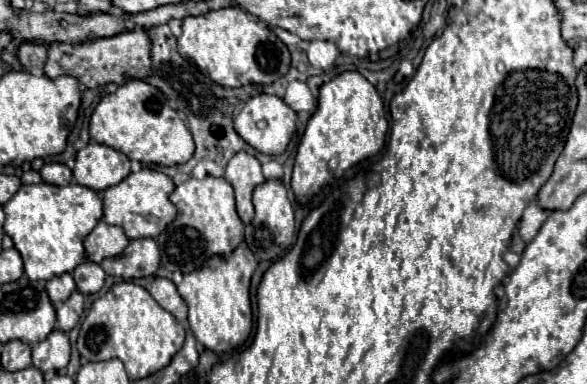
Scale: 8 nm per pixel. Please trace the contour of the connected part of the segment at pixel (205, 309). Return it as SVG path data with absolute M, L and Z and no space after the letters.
M240 243L234 253L224 259L224 257L212 257L204 263L204 267L200 271L192 271L188 275L184 275L182 283L178 285L178 293L184 299L186 307L188 307L188 325L190 331L194 333L196 341L200 341L206 349L214 351L214 353L228 353L232 349L238 349L250 335L252 331L252 305L250 305L250 279L252 273L256 271L256 259L252 255L252 251L248 249L246 243Z

